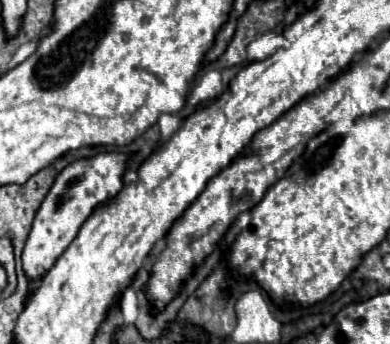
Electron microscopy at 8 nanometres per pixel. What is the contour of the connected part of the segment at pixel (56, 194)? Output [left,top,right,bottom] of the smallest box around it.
[23,153,133,281]

